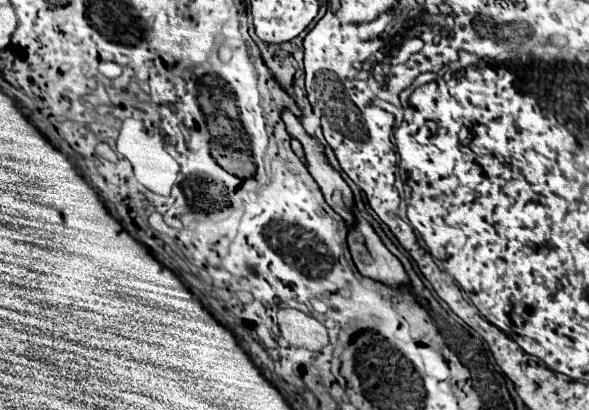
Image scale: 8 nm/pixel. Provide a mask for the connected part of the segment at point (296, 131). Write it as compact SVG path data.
M289 109L281 111L281 119L283 119L285 129L291 135L291 139L297 139L303 145L305 167L311 173L311 177L315 179L315 183L319 185L319 189L321 189L327 205L335 213L339 213L345 219L345 223L351 227L351 223L355 221L353 213L351 213L351 209L355 207L355 203L353 203L353 195L351 195L349 185L343 181L341 173L337 173L329 165L329 161L325 157L323 145L313 135L305 133L303 125L299 123L299 119Z

